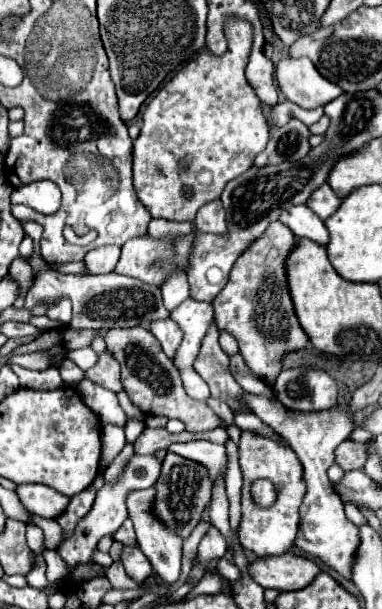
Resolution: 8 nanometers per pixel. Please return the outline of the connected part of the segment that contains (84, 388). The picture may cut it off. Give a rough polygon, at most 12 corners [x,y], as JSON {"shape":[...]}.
{"shape":[[92,383],[78,393],[102,423],[126,423],[116,393]]}

